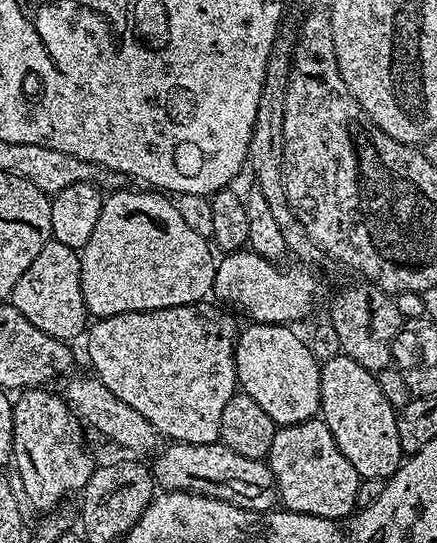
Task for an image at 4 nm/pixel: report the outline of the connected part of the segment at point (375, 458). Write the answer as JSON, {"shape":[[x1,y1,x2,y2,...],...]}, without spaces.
{"shape":[[340,354,326,361,320,368,320,415,334,433,338,449,346,453,346,461,354,465,361,479,391,479,405,458,398,435,397,408,386,401,380,380,358,361]]}

